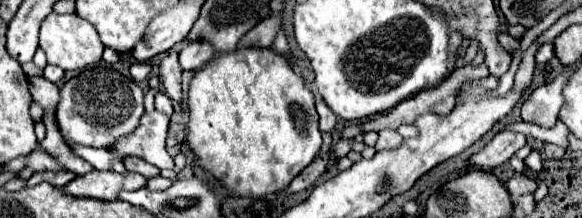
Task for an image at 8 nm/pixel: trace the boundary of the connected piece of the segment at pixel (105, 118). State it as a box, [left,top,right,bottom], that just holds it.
[57,68,143,148]

